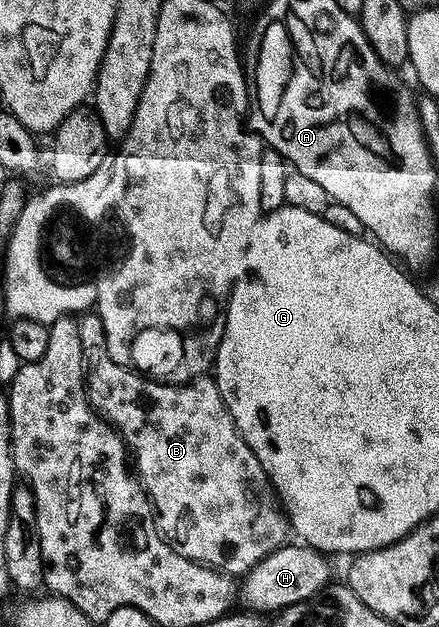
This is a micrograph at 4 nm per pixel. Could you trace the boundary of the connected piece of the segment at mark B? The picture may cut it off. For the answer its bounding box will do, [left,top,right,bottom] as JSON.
[83,327,289,578]

